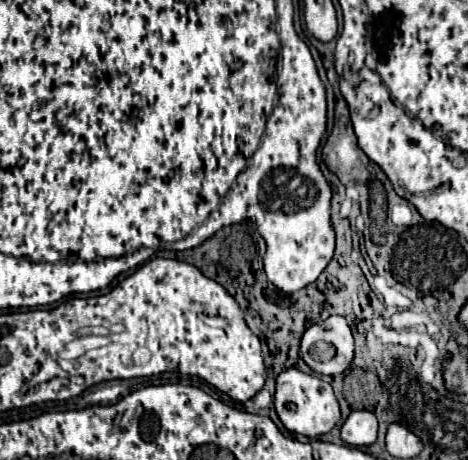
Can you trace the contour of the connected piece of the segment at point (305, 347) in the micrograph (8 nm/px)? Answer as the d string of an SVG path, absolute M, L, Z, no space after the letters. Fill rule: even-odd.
M329 316L327 320L309 326L301 340L301 358L311 370L319 374L333 376L333 374L345 372L353 362L353 334L351 334L347 320L343 316ZM319 340L329 342L337 348L335 358L331 358L327 364L317 362L309 356L309 348Z

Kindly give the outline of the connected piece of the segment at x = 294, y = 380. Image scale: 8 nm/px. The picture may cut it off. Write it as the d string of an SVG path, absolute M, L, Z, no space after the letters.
M285 370L277 376L275 410L277 410L277 416L281 418L283 426L289 432L297 432L297 434L303 434L309 438L329 432L341 420L339 404L333 394L331 384L319 380L313 374L305 374L301 370Z

